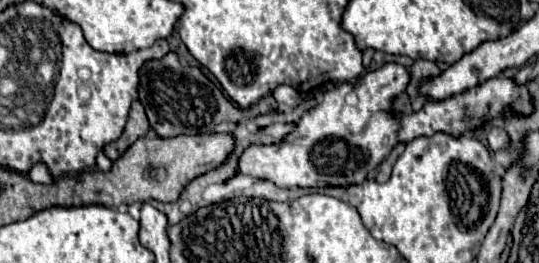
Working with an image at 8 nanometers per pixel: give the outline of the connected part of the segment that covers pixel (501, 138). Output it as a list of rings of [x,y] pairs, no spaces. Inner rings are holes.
[[[491,127],[489,133],[487,133],[487,141],[489,141],[489,147],[495,151],[495,149],[501,149],[507,145],[507,133],[505,129],[501,127]]]

